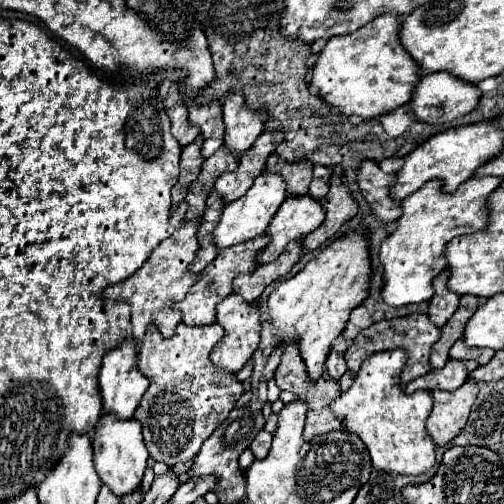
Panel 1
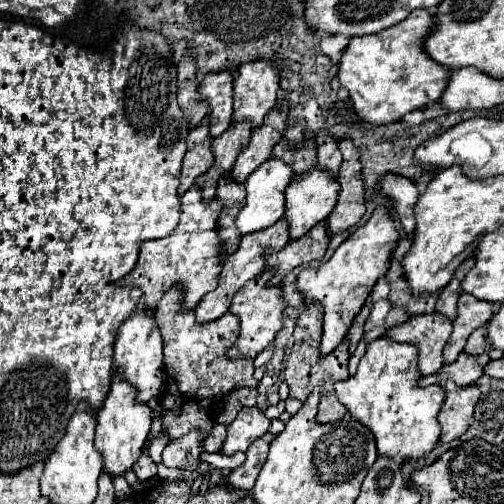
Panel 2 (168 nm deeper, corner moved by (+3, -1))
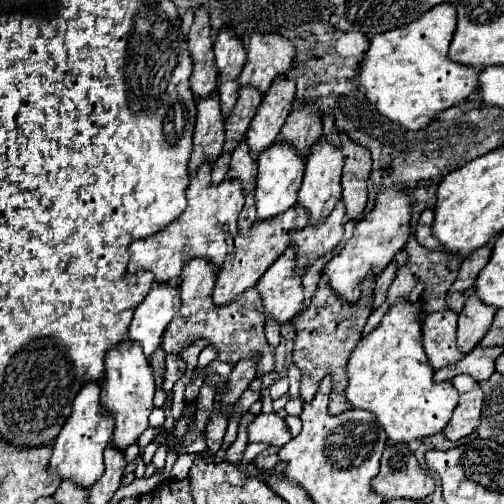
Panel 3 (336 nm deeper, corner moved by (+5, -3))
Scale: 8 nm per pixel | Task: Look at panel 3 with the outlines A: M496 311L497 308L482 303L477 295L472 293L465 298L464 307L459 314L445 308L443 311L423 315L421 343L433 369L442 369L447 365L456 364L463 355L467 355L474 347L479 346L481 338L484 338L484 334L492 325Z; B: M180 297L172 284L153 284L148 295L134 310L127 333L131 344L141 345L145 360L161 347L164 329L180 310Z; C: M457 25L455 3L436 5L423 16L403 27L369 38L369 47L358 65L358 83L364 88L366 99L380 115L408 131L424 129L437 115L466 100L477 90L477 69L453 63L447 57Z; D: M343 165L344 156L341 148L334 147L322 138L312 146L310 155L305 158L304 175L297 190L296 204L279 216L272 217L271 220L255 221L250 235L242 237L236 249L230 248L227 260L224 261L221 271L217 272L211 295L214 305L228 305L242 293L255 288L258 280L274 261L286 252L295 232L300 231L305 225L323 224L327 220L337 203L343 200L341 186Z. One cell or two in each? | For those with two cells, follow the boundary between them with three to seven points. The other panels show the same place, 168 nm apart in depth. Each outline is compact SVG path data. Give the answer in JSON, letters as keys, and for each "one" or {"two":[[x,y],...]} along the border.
{"A":{"two":[[458,314],[455,345],[463,354]]},"B":"one","C":"one","D":{"two":[[295,205],[301,207],[308,214],[309,223]]}}

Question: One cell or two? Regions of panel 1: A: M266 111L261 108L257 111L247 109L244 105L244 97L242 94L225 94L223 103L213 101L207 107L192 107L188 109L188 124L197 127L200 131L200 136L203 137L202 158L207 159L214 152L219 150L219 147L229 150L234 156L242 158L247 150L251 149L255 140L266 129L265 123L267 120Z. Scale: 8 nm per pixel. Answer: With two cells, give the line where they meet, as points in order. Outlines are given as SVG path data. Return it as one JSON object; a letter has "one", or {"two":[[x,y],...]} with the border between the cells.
{"A":{"two":[[222,103],[223,125],[222,146]]}}

